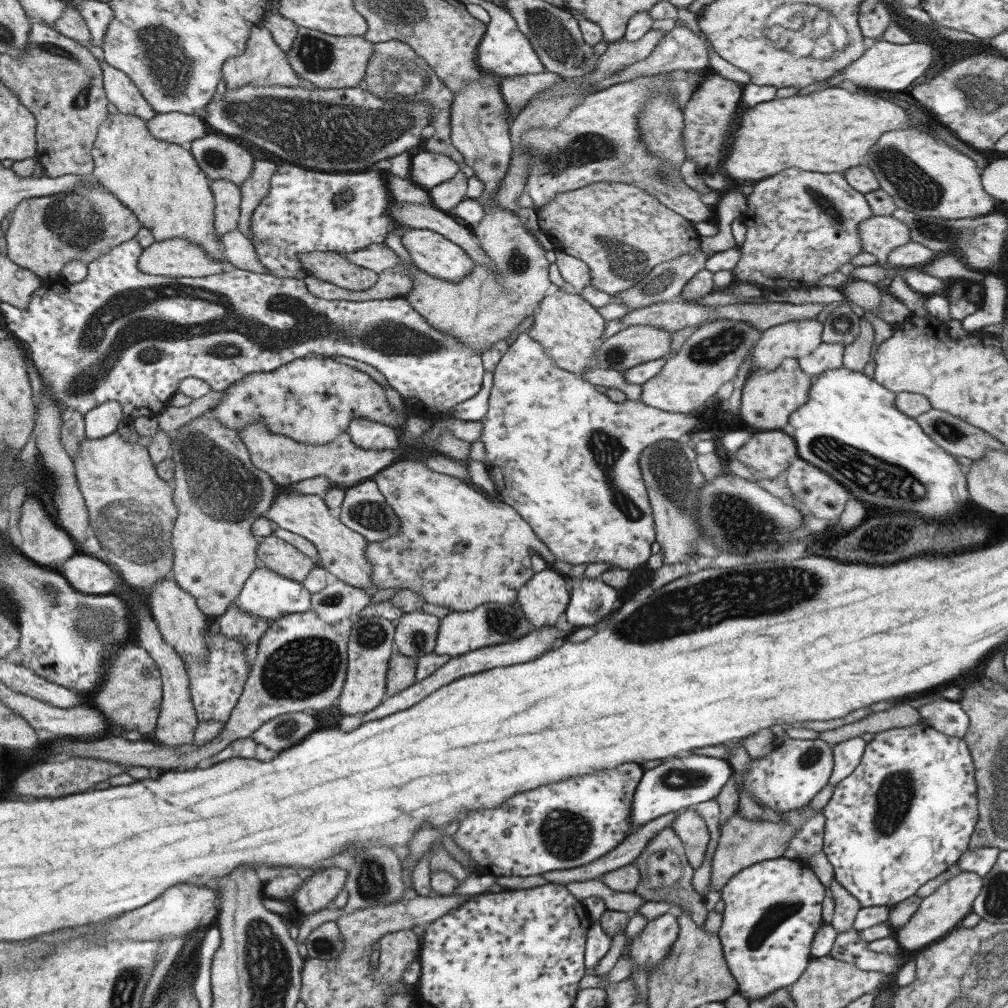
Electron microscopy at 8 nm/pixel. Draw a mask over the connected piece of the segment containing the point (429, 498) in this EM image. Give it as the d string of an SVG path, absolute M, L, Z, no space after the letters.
M414 444L412 447L417 452L423 452L425 455L423 460L401 460L400 462L391 464L388 468L381 470L371 478L376 482L377 490L383 496L385 503L392 508L394 514L399 519L399 534L389 536L384 542L385 546L380 546L377 541L368 541L364 546L365 559L371 565L370 580L372 580L372 586L376 586L377 589L407 588L407 590L411 590L417 596L422 596L423 602L444 606L453 612L467 612L485 603L511 605L516 600L518 588L523 586L534 574L533 570L531 570L530 553L535 552L541 554L541 556L545 556L549 550L547 550L544 544L541 544L541 541L539 542L539 539L533 534L530 526L517 514L517 511L507 506L507 504L489 499L480 490L473 489L458 478L448 477L445 474L439 474L427 469L425 467L425 458L427 458L427 450L435 451L433 444L429 448L423 444Z

